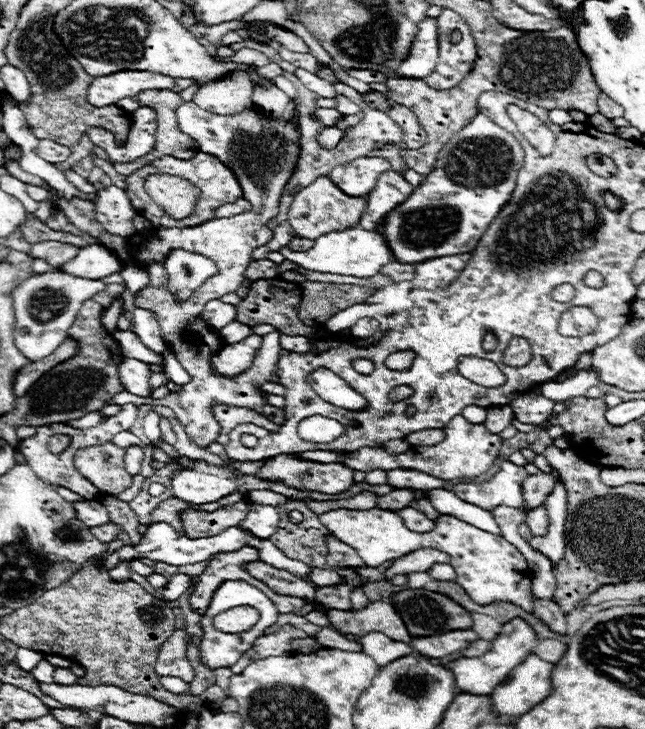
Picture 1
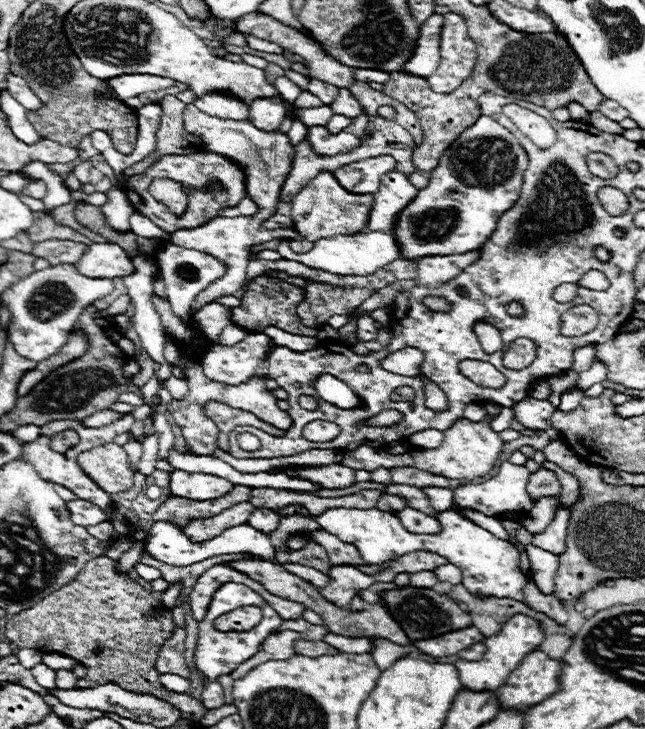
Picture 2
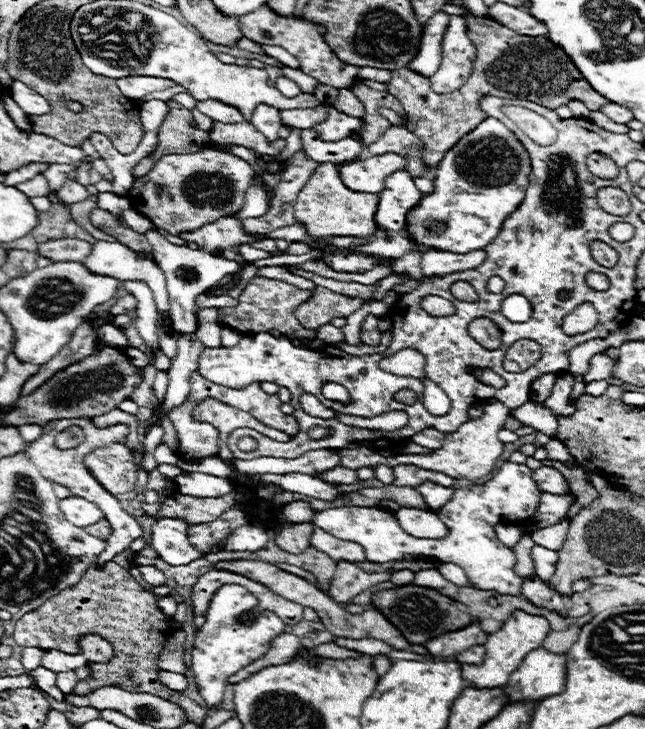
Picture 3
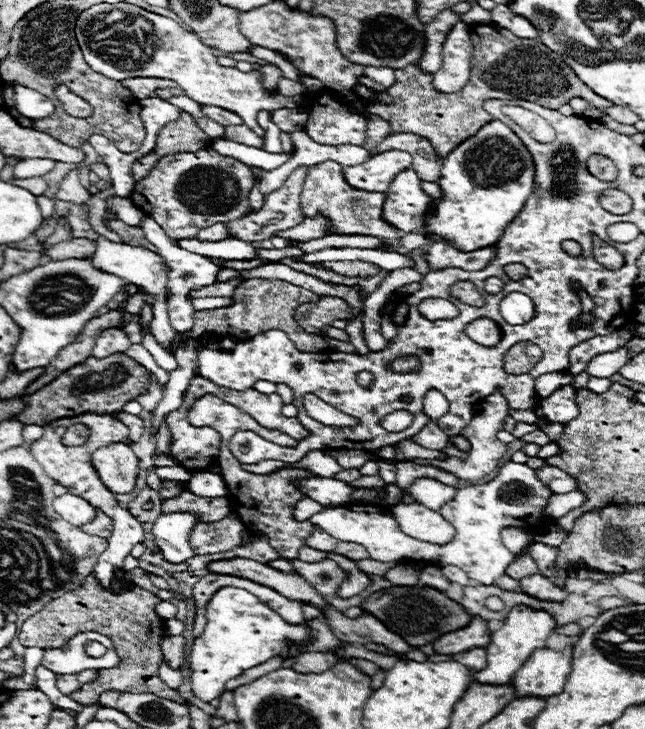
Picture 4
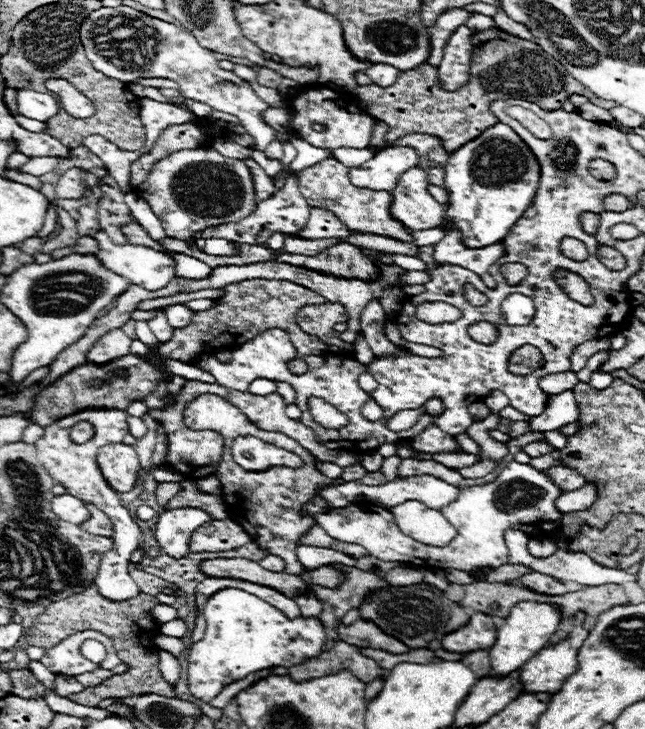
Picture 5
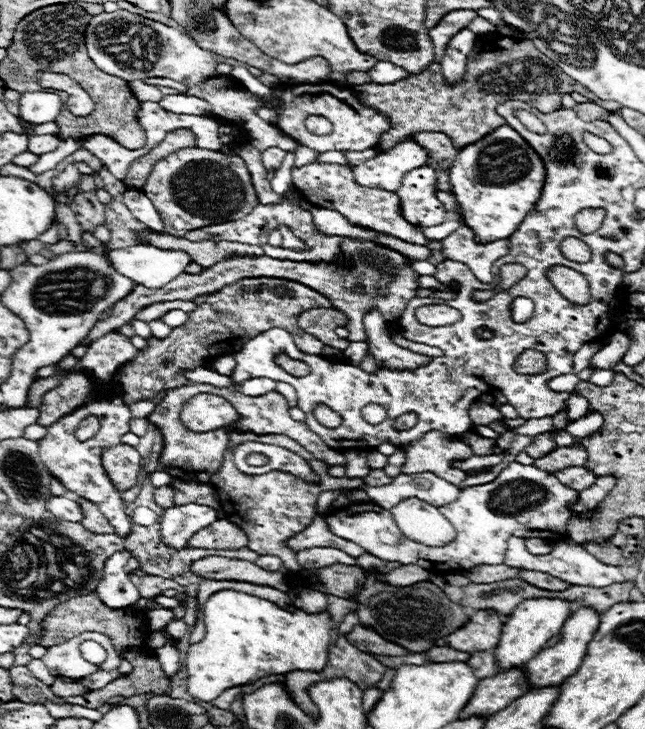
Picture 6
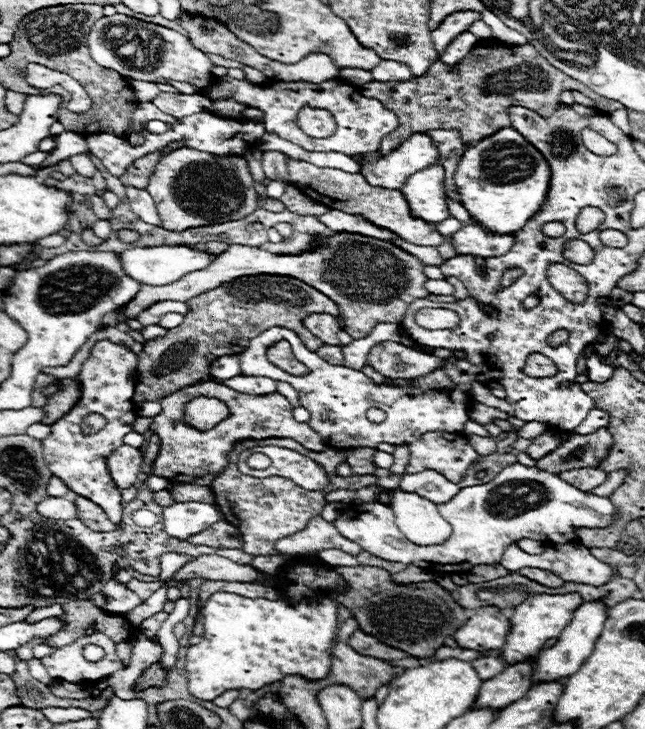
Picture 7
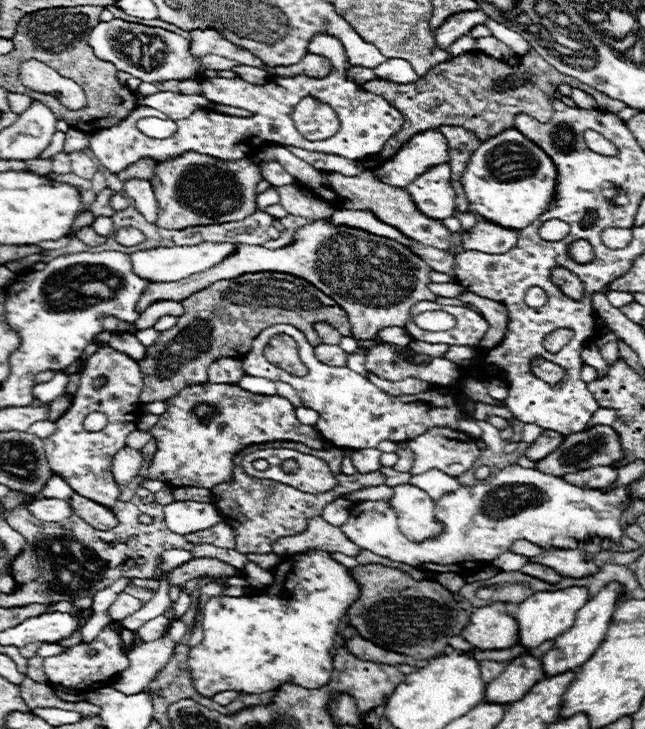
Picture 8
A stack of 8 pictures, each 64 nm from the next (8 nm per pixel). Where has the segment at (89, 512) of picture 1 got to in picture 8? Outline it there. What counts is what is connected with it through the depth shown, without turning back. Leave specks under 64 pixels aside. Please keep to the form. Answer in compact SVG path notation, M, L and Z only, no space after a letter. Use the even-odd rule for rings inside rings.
M40 498L28 504L28 510L34 518L42 522L58 522L72 516L72 508L66 500L54 500L54 498Z

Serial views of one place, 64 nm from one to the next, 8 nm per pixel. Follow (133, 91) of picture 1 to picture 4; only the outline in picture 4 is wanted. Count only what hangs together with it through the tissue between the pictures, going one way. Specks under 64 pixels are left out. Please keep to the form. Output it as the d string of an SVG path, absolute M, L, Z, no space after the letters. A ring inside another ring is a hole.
M130 78L130 80L124 80L122 86L130 88L136 100L142 100L150 96L150 91L177 87L177 84L172 80L164 80L164 78Z

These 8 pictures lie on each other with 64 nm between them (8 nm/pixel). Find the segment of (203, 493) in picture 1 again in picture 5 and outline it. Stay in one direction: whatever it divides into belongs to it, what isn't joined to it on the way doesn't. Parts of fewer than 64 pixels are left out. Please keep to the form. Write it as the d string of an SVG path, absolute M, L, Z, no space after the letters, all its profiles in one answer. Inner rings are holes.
M208 476L208 478L202 478L202 480L196 480L198 488L202 492L208 492L208 494L220 494L220 488L218 488L218 480L214 476Z

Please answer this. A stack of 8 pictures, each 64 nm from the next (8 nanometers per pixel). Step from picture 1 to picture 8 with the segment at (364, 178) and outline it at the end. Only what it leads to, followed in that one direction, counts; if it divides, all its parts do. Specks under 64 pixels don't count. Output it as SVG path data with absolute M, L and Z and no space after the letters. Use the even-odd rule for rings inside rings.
M426 130L414 134L390 160L382 162L378 168L378 176L382 182L392 186L408 186L418 176L434 168L436 164L448 162L448 142L444 134L436 130Z

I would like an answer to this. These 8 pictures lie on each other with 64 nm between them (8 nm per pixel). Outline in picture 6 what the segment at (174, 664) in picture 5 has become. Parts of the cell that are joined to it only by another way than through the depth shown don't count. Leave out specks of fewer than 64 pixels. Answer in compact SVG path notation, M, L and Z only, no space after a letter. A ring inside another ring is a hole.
M166 626L160 630L160 634L166 638L166 644L156 650L156 658L158 658L158 662L162 664L164 672L166 672L168 676L174 676L174 674L178 672L178 668L180 668L180 652L178 652L178 648L174 646L174 638L166 632Z

